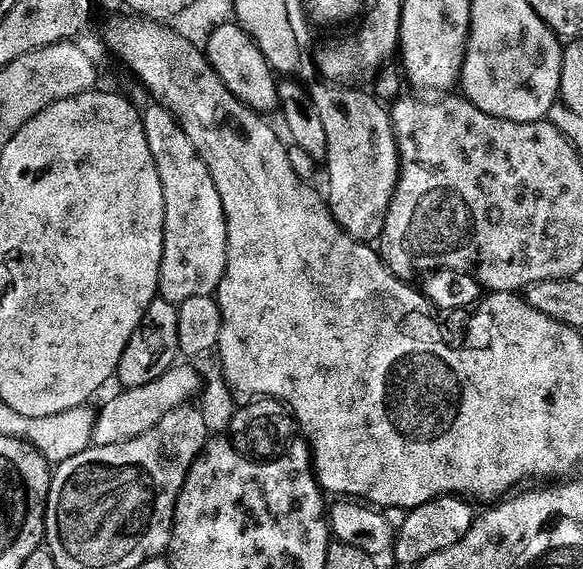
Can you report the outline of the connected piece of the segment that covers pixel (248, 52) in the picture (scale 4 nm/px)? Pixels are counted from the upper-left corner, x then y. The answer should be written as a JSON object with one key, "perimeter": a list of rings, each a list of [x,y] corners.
{"perimeter":[[[226,22],[212,32],[207,45],[207,55],[215,74],[223,78],[227,90],[231,90],[235,98],[239,98],[248,108],[252,108],[258,114],[278,111],[281,102],[277,89],[279,77],[267,62],[263,50],[259,50],[257,43],[243,31],[240,24]]]}

